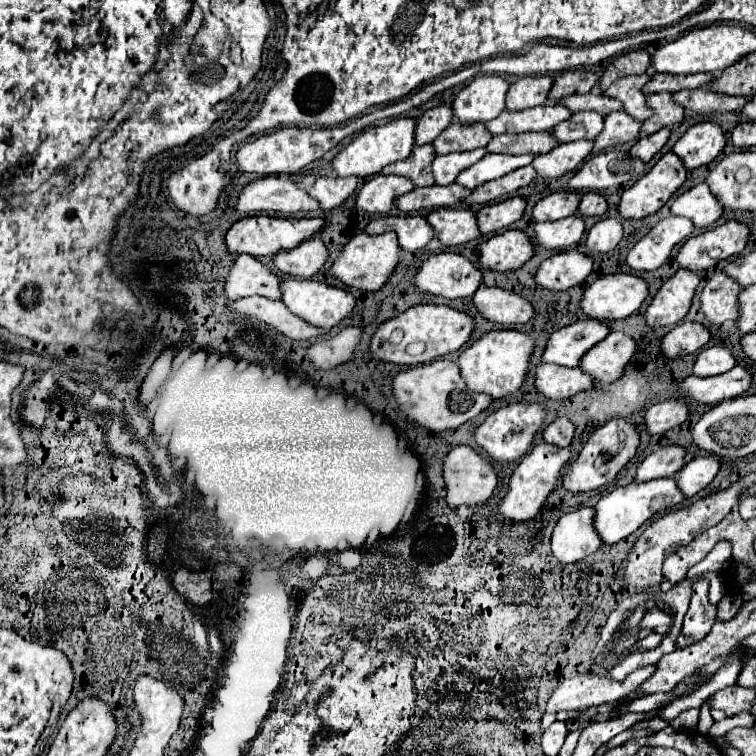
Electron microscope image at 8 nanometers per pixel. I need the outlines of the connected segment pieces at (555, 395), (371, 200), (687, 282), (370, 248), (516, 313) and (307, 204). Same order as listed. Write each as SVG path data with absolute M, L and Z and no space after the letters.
M539 363L535 369L535 389L547 399L567 399L579 391L591 389L593 379L581 369Z
M375 175L369 179L355 197L355 207L369 213L387 213L393 209L393 201L409 193L413 183L399 175Z
M679 269L671 279L667 279L659 287L645 311L647 325L665 327L679 323L691 307L691 299L695 295L699 281L701 277L687 269Z
M357 233L343 245L339 257L329 269L329 275L359 291L377 291L383 287L387 277L393 273L397 265L397 251L399 251L399 245L393 233L381 233L381 235Z
M481 283L475 295L471 295L471 301L485 319L493 323L503 323L509 327L523 325L535 315L531 303L525 301L523 297L509 293L505 289L487 287L485 283Z
M271 175L247 183L237 197L235 209L239 213L299 213L315 211L319 209L319 203L311 199L303 189L299 189L291 179Z

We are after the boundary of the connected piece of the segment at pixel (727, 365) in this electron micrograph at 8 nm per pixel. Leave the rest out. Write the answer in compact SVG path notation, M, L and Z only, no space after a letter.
M709 347L699 351L695 363L693 363L693 375L697 377L711 377L711 375L721 375L737 365L735 357L723 349L723 347Z

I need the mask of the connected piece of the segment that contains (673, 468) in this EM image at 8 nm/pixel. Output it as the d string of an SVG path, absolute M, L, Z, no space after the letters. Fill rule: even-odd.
M677 445L657 449L641 461L635 473L635 481L645 483L659 477L673 477L683 467L683 457L685 457L685 451Z

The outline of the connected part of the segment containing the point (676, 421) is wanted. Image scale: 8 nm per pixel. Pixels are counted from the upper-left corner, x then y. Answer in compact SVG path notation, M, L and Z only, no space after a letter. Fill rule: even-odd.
M669 399L649 407L643 413L643 423L645 423L645 429L651 435L655 435L655 433L665 433L673 429L675 425L681 425L687 419L687 415L689 415L689 409L683 401Z

